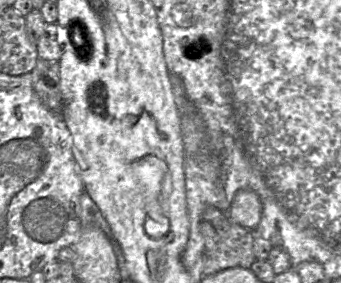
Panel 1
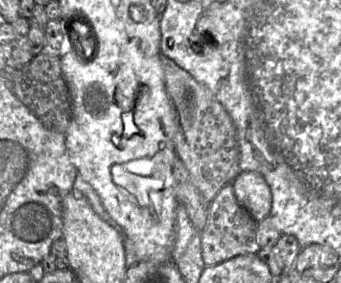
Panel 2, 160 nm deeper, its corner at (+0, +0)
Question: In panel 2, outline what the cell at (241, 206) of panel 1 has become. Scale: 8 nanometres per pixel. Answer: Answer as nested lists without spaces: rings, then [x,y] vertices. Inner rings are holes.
[[[254,171],[241,172],[232,183],[237,201],[257,222],[269,216],[272,195],[261,174]]]

